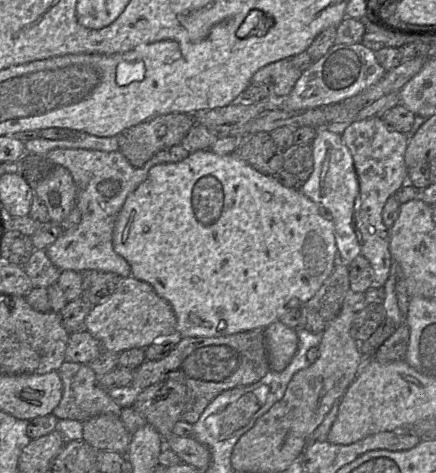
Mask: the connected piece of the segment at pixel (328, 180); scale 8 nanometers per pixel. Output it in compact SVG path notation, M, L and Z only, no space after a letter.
M326 128L318 129L311 148L314 169L309 179L301 185L301 192L316 203L334 223L338 261L349 265L358 255L361 255L361 246L354 228L354 209L359 195L359 182L353 157L342 136Z

